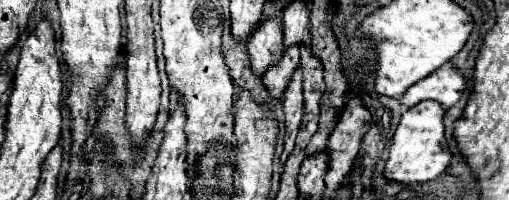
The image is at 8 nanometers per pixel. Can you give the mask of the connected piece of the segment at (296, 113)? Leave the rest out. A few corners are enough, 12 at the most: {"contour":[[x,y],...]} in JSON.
{"contour":[[295,68],[285,88],[285,150],[293,152],[303,118],[303,70]]}

